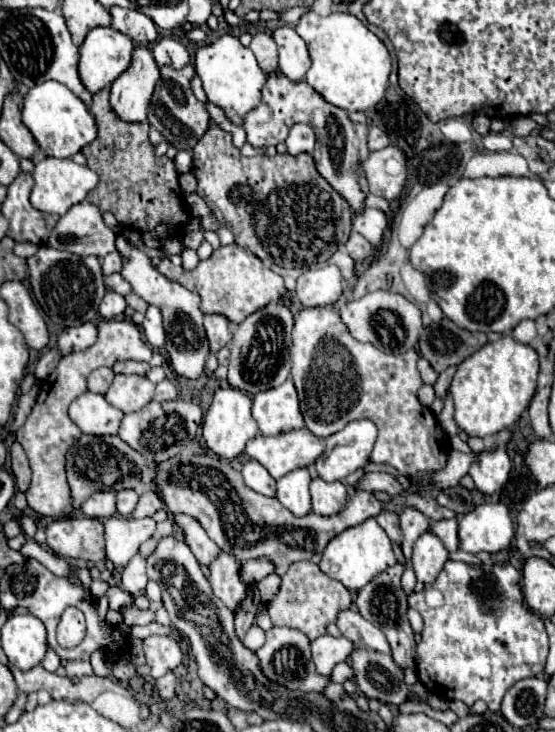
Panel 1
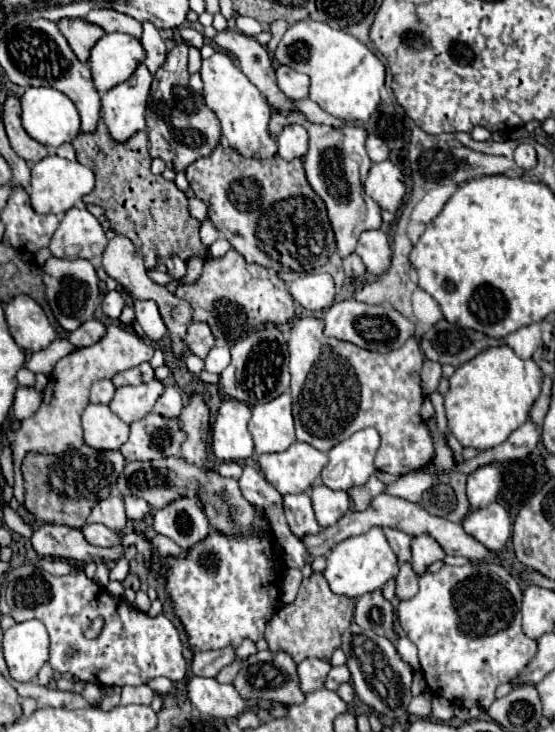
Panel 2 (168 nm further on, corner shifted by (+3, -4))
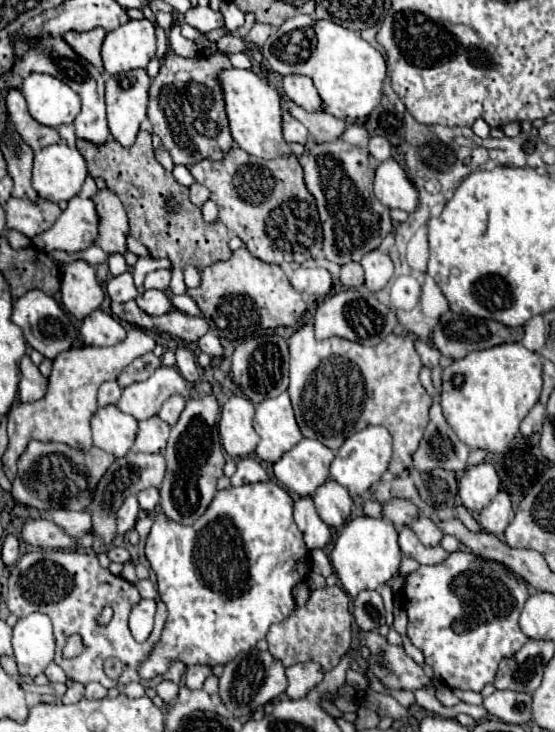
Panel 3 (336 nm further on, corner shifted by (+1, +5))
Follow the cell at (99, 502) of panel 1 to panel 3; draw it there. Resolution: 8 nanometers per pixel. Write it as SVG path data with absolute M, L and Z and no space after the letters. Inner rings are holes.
M128 497L122 503L122 507L118 509L118 515L116 515L118 517L118 535L124 535L126 531L134 529L134 523L138 519L138 511L140 511L140 507L138 507L136 497Z

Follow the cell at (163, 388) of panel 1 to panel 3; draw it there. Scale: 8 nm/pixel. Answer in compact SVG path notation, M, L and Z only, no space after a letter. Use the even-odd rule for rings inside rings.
M174 395L174 399L168 399L168 401L162 405L162 411L158 413L158 417L164 419L164 421L172 427L172 425L176 425L182 409L184 409L184 399L178 399L178 397Z

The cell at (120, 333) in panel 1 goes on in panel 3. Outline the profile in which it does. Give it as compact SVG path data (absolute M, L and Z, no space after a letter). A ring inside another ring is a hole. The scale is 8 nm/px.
M134 327L128 331L128 337L114 347L74 347L70 351L60 353L54 359L52 373L48 377L48 391L40 401L34 403L18 403L10 409L8 417L8 449L2 455L2 469L6 477L12 481L16 475L16 461L26 451L26 445L32 439L38 441L56 441L76 447L80 451L92 449L92 433L90 421L98 411L96 393L104 381L116 381L118 375L140 355L152 351L156 345L152 333Z

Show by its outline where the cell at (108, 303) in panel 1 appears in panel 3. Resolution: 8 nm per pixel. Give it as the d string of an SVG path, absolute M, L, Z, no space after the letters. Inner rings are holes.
M126 271L122 273L120 277L112 277L108 283L106 283L106 289L108 289L108 295L112 301L118 301L118 303L124 303L124 301L130 301L130 299L136 299L138 295L138 289L132 281L132 273Z

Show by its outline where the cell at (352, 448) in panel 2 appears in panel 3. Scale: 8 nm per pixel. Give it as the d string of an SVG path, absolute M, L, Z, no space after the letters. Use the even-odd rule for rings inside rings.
M366 427L344 441L344 445L336 451L336 457L330 467L330 477L348 489L352 497L366 495L388 469L392 457L392 437L384 427Z

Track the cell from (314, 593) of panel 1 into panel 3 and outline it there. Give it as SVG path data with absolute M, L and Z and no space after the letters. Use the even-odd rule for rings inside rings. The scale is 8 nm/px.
M338 585L312 591L310 601L304 607L296 607L294 615L290 615L286 623L272 625L266 639L272 657L282 661L284 667L314 661L322 667L324 673L330 671L332 667L338 665L338 659L350 649L352 615L348 595Z

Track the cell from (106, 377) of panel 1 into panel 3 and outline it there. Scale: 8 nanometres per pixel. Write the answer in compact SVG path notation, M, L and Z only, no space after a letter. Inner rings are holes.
M106 381L100 391L98 391L98 405L106 407L106 405L116 405L116 401L120 399L122 389L118 387L116 381Z

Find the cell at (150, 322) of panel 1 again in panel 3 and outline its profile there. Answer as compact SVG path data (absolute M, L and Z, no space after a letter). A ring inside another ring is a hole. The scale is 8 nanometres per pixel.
M146 289L142 295L136 297L136 303L148 315L164 315L172 309L172 303L170 303L168 295L160 289Z

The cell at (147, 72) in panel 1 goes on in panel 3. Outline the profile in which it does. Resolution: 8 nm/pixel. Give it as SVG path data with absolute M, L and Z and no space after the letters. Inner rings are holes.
M128 71L106 81L106 119L112 137L130 147L142 119L146 119L150 77L146 71Z

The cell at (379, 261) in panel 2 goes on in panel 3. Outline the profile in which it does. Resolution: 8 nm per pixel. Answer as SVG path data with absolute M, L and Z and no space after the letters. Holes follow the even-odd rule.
M380 249L366 255L362 259L362 267L364 267L364 273L366 273L364 289L370 291L370 293L376 293L376 291L384 289L386 283L394 275L394 265L392 265L390 257L386 253L382 253Z

